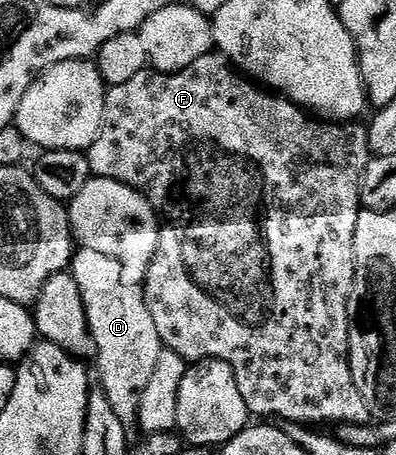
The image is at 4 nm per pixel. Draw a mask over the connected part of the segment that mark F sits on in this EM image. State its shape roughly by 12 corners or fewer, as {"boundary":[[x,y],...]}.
{"boundary":[[222,54],[106,91],[166,349],[365,426],[366,125]]}

